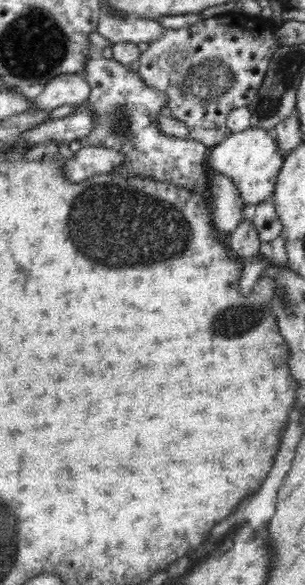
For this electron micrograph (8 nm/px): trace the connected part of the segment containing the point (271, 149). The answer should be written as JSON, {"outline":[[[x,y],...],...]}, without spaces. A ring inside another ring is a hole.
{"outline":[[[249,128],[242,132],[232,132],[218,145],[214,145],[210,149],[207,163],[211,173],[222,174],[234,182],[244,204],[256,205],[272,198],[284,156],[280,154],[272,132]]]}

